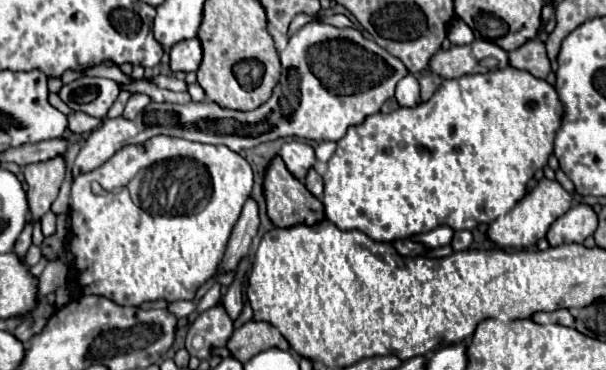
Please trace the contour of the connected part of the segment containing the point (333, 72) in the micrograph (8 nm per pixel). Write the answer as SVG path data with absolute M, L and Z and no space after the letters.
M327 23L303 25L281 53L281 65L281 79L271 99L247 113L221 109L209 99L185 105L151 101L131 121L123 117L103 119L101 127L91 133L75 157L71 167L73 177L101 167L115 151L127 145L143 145L155 135L225 145L237 153L279 137L339 141L349 127L363 123L367 115L379 113L381 105L393 97L395 85L409 73L397 57L381 49L375 41L365 39L357 29L337 29Z

